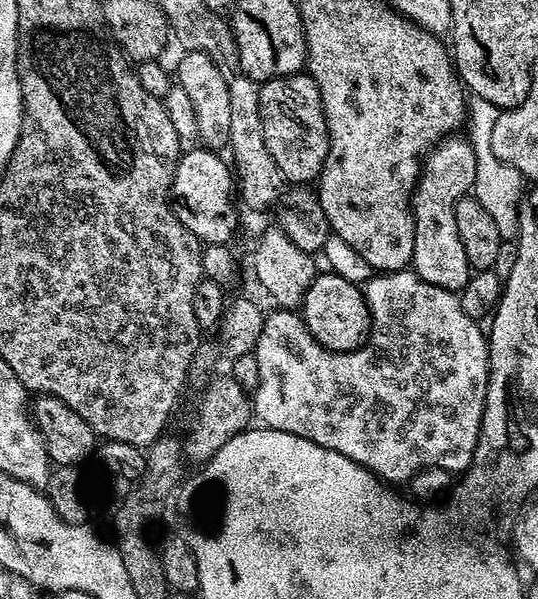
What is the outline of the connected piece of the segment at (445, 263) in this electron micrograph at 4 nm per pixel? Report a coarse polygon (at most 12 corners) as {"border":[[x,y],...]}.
{"border":[[465,135],[438,141],[414,187],[412,270],[458,294],[472,269],[456,202],[474,187]]}

